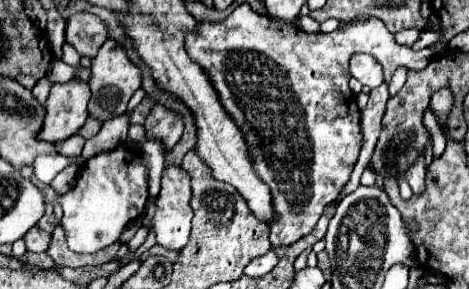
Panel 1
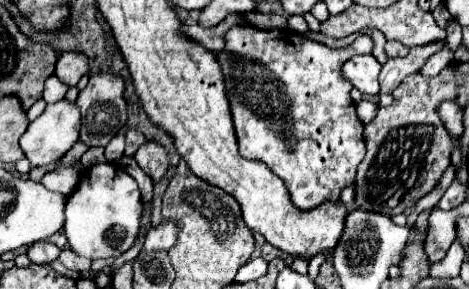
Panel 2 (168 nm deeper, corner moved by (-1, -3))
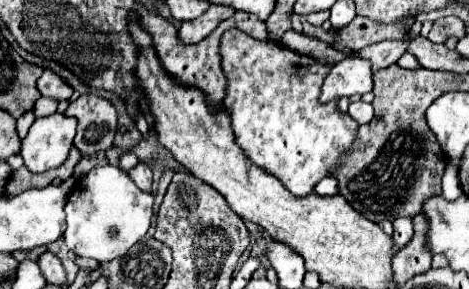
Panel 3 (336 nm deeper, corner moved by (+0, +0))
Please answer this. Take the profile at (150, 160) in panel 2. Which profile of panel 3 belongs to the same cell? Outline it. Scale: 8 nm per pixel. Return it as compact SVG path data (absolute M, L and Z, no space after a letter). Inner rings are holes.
M138 163L134 169L128 171L128 177L136 183L138 189L144 193L152 193L152 169L144 163Z

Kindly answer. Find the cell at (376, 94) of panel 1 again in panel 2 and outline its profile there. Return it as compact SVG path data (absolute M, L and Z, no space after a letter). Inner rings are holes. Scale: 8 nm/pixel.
M437 40L435 44L411 48L405 58L387 60L387 64L383 66L383 70L379 74L379 82L381 82L379 94L391 94L407 74L419 72L421 66L427 62L427 58L433 56L435 52L439 52L445 46L447 46L447 40Z

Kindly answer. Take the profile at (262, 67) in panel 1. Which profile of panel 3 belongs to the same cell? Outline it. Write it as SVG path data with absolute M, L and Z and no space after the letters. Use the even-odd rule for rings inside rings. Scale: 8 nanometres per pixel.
M228 29L222 35L220 57L222 71L228 79L224 107L230 109L230 117L234 115L236 143L260 169L278 177L290 193L298 197L310 195L316 183L328 175L328 169L332 169L338 159L352 147L358 133L358 123L354 123L348 113L340 113L336 109L336 101L326 105L318 103L320 87L326 71L330 71L330 65L322 65L314 57L300 55L288 47L274 45L272 41L258 41L238 29Z

